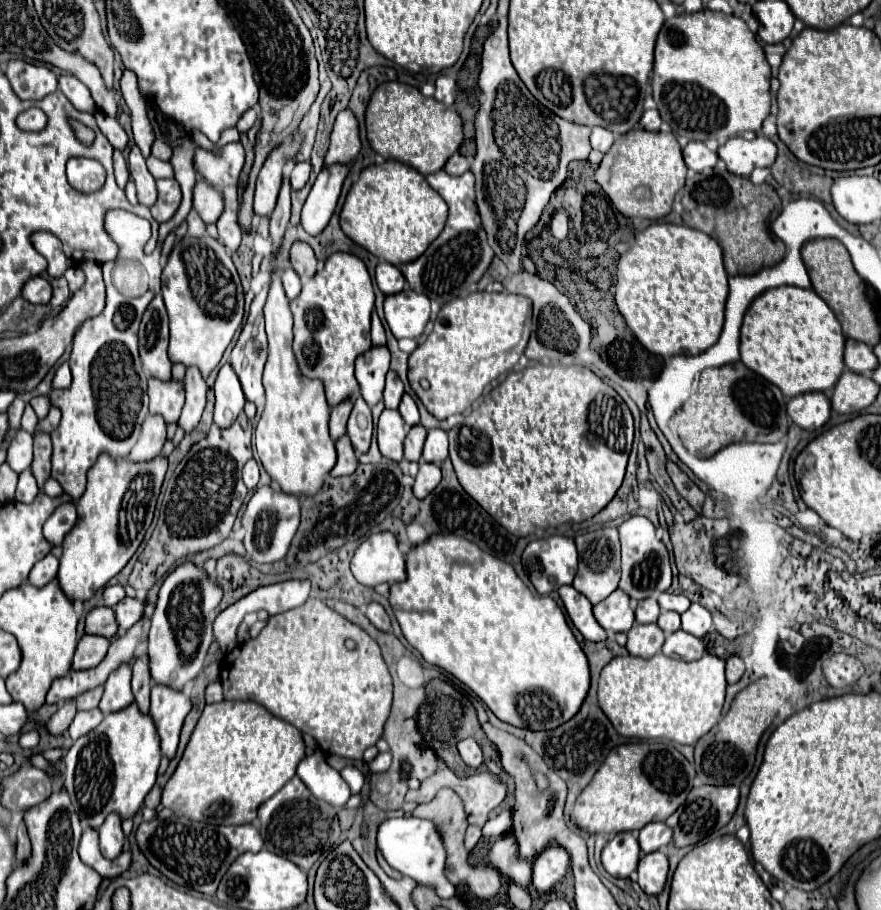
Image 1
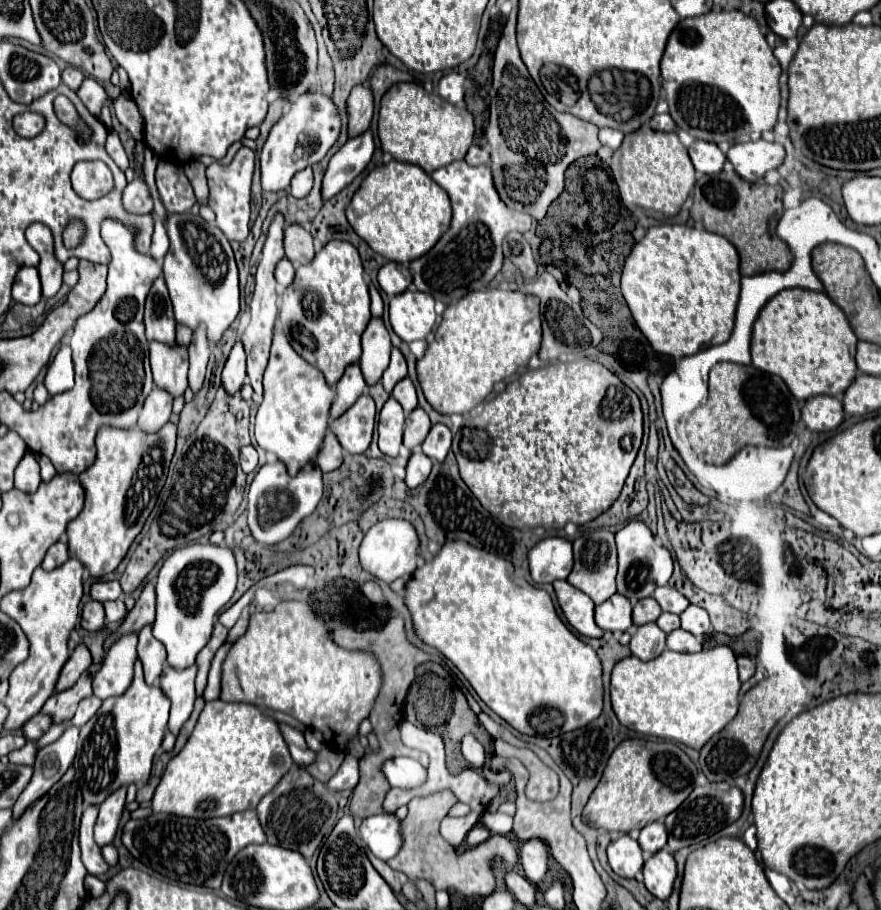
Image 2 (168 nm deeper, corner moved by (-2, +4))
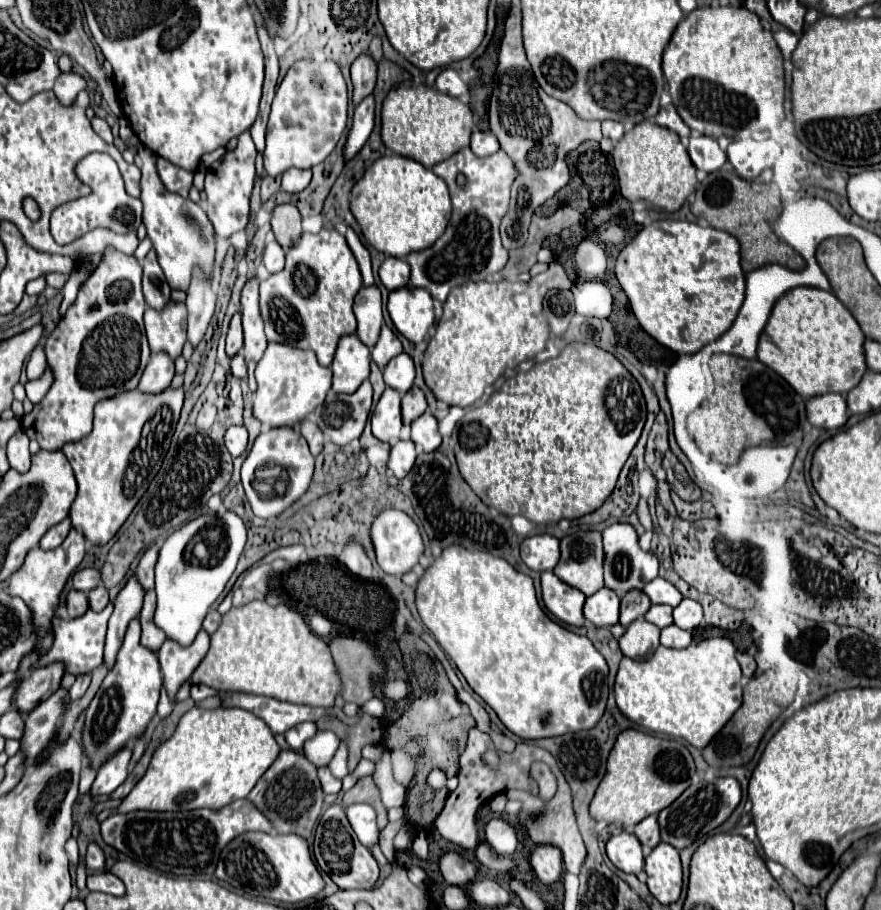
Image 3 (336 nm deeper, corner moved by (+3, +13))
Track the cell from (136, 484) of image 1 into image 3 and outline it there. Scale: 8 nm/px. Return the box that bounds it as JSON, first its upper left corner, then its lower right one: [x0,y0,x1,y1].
[61,387,183,545]

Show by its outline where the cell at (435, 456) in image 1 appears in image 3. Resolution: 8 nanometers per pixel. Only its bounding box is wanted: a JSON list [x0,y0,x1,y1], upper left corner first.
[411,411,441,453]

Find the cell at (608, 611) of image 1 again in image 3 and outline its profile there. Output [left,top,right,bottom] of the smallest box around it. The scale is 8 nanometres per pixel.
[583,587,619,627]

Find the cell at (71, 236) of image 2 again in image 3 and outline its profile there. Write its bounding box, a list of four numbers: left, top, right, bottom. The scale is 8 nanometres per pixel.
[51,153,143,243]

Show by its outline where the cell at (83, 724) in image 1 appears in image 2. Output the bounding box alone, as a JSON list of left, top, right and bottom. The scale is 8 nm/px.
[70,696,102,726]

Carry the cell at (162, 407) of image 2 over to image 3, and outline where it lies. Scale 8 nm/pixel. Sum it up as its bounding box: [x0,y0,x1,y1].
[139,351,175,393]

